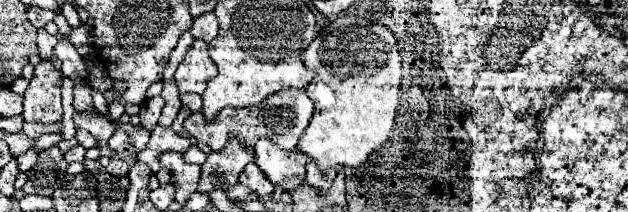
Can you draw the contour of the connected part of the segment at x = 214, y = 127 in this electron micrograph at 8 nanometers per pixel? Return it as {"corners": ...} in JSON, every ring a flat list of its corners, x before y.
{"corners":[[287,89,287,91,277,91,275,95,269,95,263,103,249,109,231,109,231,107,223,109,215,119,205,119,201,111,195,111,185,119,183,127,191,137,195,137,201,143,207,143,213,151,223,149,225,143,233,137,239,139,239,143,243,143,243,147,247,149,251,149,251,145,255,145,261,137,271,139,279,147,295,149,299,137,309,125,311,115,313,115,313,101,307,97,307,93]]}

